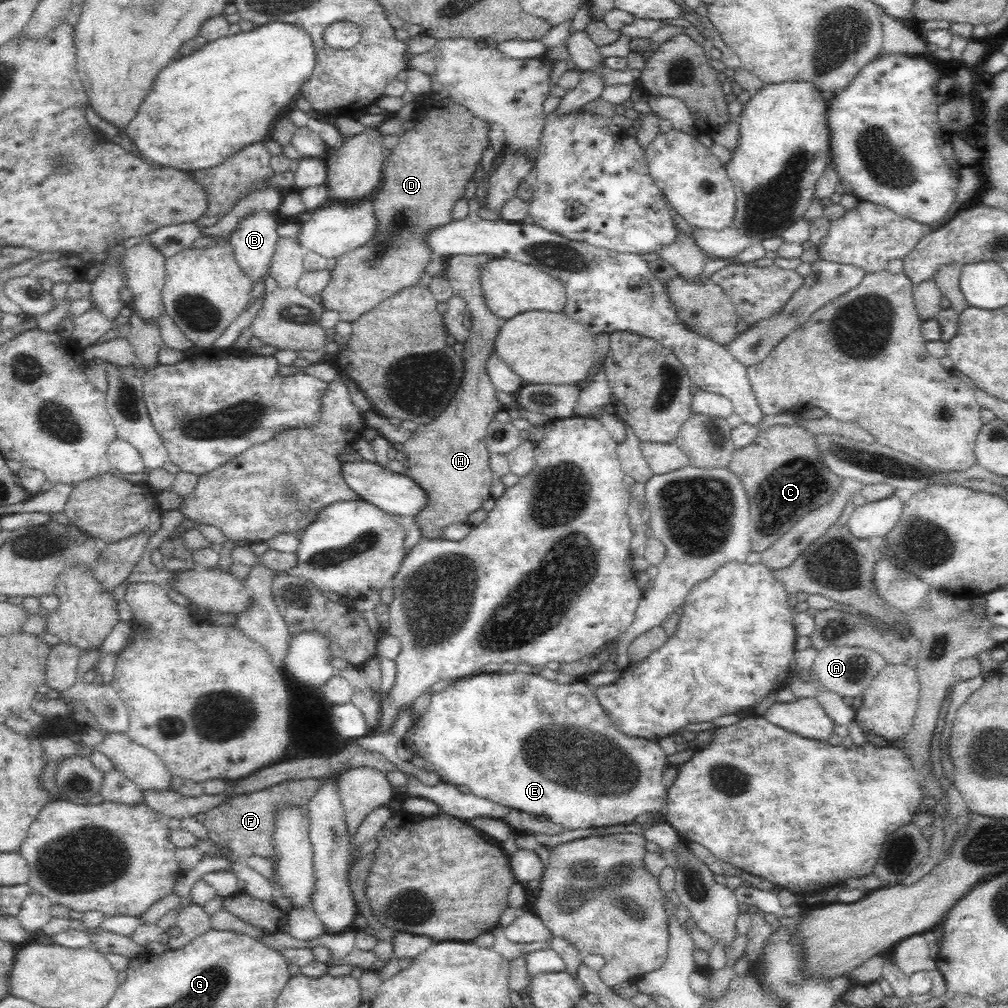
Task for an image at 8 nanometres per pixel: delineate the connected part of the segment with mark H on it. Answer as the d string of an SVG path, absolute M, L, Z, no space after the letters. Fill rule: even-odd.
M488 254L477 255L454 255L444 259L444 276L453 290L453 294L459 294L466 303L467 312L471 318L471 325L468 328L468 338L463 342L464 349L461 352L463 358L464 374L460 386L452 395L448 406L432 422L419 426L416 435L402 443L402 452L405 454L404 475L408 476L428 494L428 505L414 518L414 521L422 530L422 539L440 540L439 532L450 524L464 524L470 514L481 510L482 503L491 497L491 486L494 478L489 467L489 450L485 443L488 425L494 420L494 414L504 409L504 406L496 399L495 386L491 383L486 362L490 354L495 350L495 340L501 326L507 319L500 318L488 308L482 292L481 274L485 264L492 260Z

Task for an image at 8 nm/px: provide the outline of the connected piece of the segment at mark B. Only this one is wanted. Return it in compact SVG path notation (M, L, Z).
M262 209L242 217L231 232L230 244L234 247L236 261L255 283L270 268L280 222L282 218L277 210Z

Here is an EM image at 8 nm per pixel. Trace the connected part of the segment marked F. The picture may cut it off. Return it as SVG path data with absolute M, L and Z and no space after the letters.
M304 778L304 780L286 780L274 786L266 786L262 790L254 790L248 794L238 794L226 798L222 804L214 806L205 813L203 825L206 827L207 836L234 851L239 859L249 856L263 856L272 858L273 846L271 836L273 820L286 805L308 805L310 798L318 792L323 778Z

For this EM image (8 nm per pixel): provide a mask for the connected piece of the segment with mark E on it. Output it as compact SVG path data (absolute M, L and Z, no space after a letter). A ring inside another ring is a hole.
M516 670L508 674L484 672L484 674L476 674L476 676L469 676L468 678L462 677L440 692L432 694L427 710L420 715L418 722L415 722L406 731L402 743L408 746L413 753L430 762L434 766L434 772L441 776L442 782L454 786L466 786L466 788L470 788L470 793L486 800L515 808L517 811L522 810L522 812L528 812L528 814L544 816L546 820L551 820L554 824L562 826L563 830L633 823L638 814L659 811L662 804L664 804L663 798L667 790L662 784L662 774L664 774L664 769L670 766L667 760L668 755L655 740L632 737L620 732L616 725L612 723L608 714L604 712L598 697L594 695L593 688L585 680L560 684L556 680L542 678L538 673L522 674L522 672ZM572 693L581 694L586 698L585 706L579 711L572 711L565 703L566 697Z

